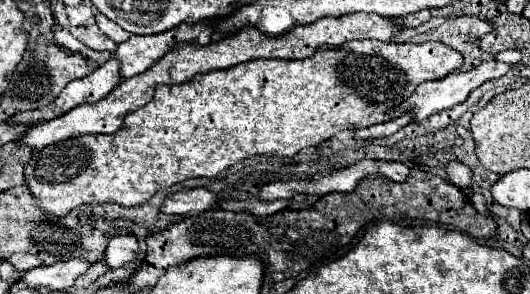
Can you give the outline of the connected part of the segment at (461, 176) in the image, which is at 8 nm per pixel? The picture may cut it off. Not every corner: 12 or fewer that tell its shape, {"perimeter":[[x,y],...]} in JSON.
{"perimeter":[[458,161],[446,165],[446,173],[458,189],[472,187],[470,167]]}

